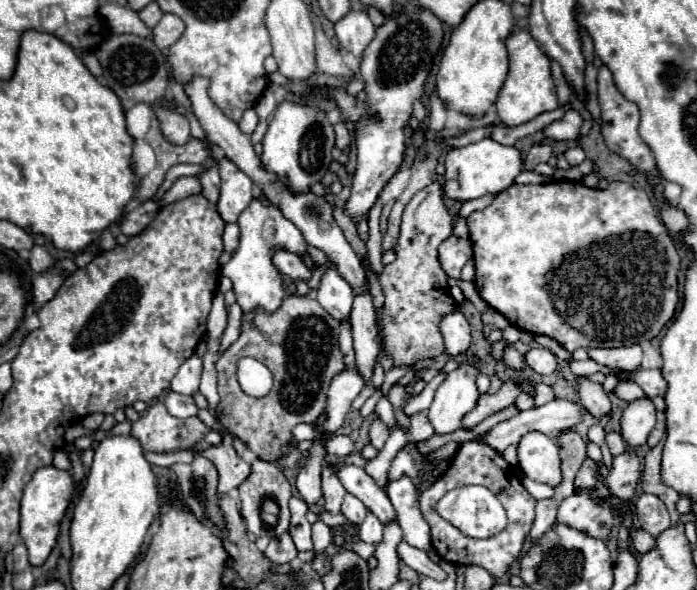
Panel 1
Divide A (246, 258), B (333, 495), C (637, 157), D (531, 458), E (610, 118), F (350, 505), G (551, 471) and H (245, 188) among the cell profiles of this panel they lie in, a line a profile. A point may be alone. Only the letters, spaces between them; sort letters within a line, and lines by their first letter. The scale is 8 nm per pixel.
A
B
C E
D G
F
H

